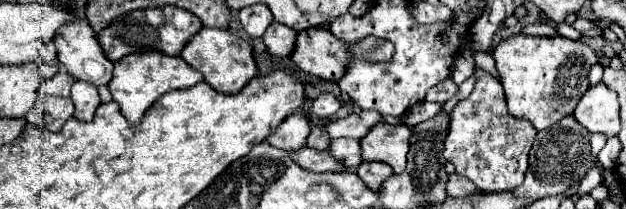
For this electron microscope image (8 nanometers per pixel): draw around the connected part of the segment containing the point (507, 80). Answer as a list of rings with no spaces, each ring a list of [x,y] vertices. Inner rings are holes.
[[[512,35],[500,41],[492,57],[496,69],[500,71],[500,83],[506,91],[508,111],[514,117],[526,117],[538,131],[552,127],[566,115],[572,115],[576,103],[586,93],[590,67],[598,63],[594,49],[584,39],[568,37],[532,37],[532,35]],[[548,99],[560,109],[548,109]]]

